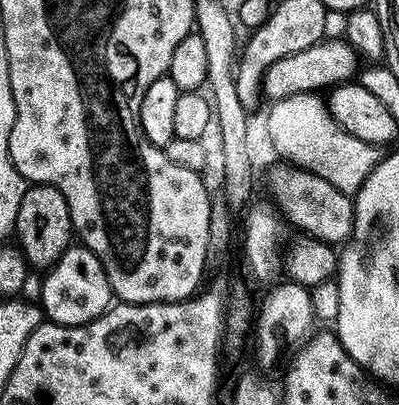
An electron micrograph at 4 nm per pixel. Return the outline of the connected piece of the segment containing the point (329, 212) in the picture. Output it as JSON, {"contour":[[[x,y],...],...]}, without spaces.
{"contour":[[[279,166],[269,174],[269,188],[277,200],[276,205],[284,219],[292,226],[295,225],[303,230],[302,233],[332,246],[341,246],[349,241],[354,228],[354,206],[353,198],[337,189],[333,184],[327,182],[323,177],[301,169],[296,166]]]}

